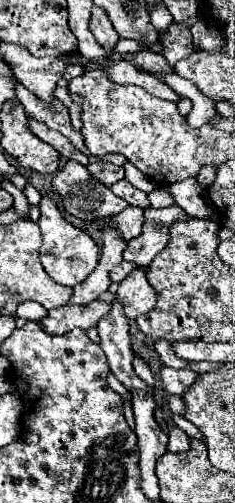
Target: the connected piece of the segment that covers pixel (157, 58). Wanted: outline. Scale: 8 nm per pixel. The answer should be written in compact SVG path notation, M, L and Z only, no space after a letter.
M136 52L134 62L136 62L136 66L140 66L142 70L152 72L152 74L174 72L174 68L168 64L168 60L162 54L156 54L156 52Z

